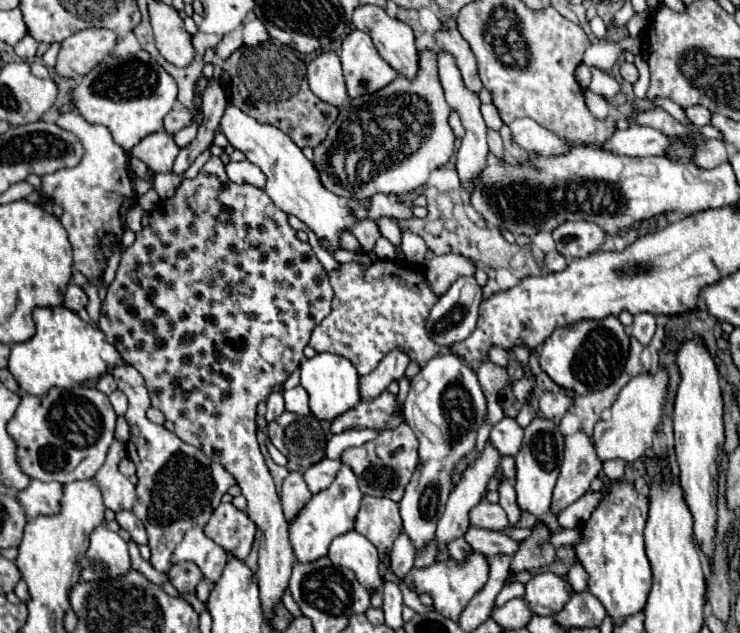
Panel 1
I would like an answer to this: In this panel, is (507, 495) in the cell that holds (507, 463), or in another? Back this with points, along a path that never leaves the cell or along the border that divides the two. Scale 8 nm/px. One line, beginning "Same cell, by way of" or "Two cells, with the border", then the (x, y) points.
Two cells, with the border (499, 471), (501, 471), (501, 473), (504, 475), (504, 478), (508, 478), (508, 480), (510, 480), (511, 483), (514, 483)

